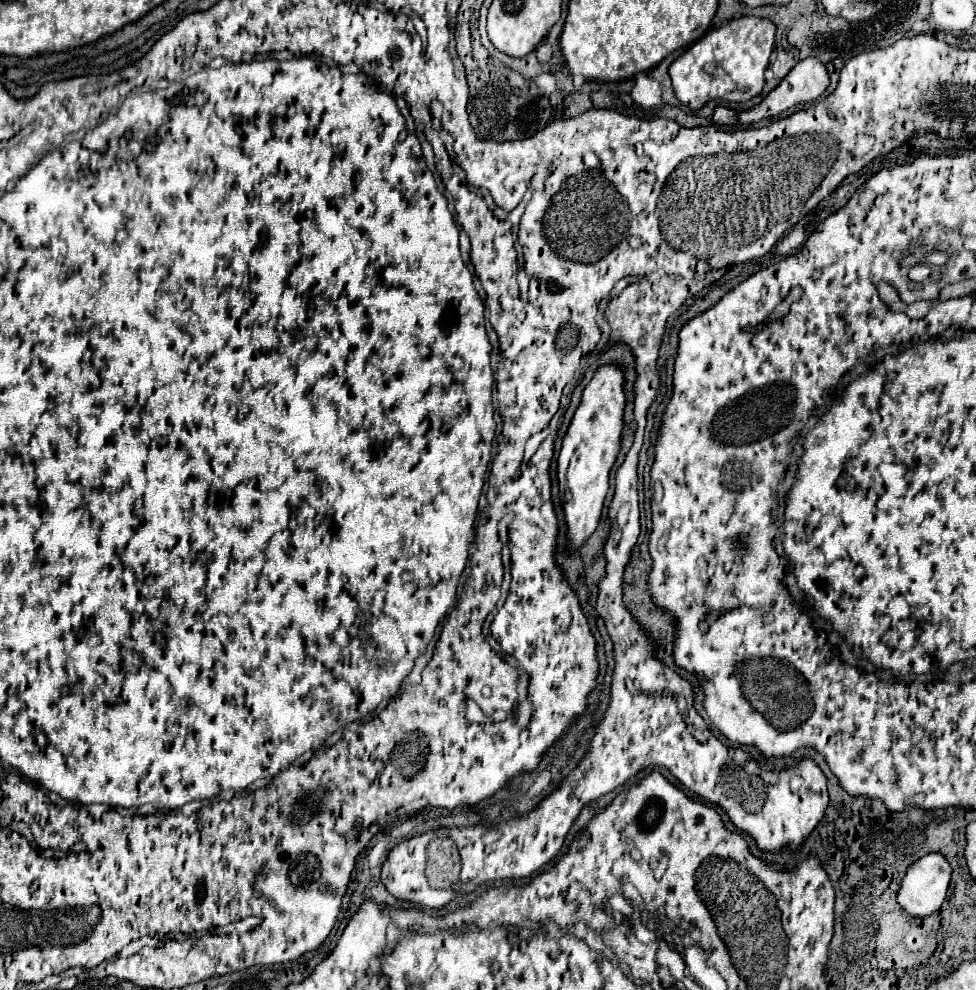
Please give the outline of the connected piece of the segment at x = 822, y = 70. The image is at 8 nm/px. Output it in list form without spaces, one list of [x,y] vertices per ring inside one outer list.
[[[806,58],[806,60],[798,62],[790,70],[790,74],[758,106],[754,106],[752,110],[746,110],[746,112],[732,112],[732,108],[718,106],[714,110],[714,122],[716,124],[744,124],[744,126],[748,126],[748,124],[754,124],[758,120],[772,118],[772,116],[776,116],[776,114],[780,114],[780,112],[784,112],[784,110],[788,110],[788,108],[792,108],[796,104],[802,104],[802,102],[808,102],[808,100],[814,102],[828,88],[828,84],[830,84],[830,76],[828,76],[826,66],[818,58]]]

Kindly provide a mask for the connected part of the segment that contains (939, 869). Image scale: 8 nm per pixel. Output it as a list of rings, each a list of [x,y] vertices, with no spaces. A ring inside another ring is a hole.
[[[938,852],[926,854],[914,864],[910,864],[902,886],[896,894],[898,904],[910,916],[930,916],[934,914],[948,892],[952,868],[946,858]]]

